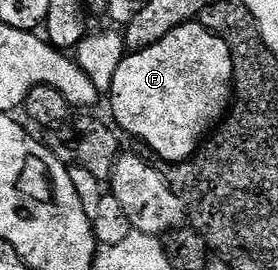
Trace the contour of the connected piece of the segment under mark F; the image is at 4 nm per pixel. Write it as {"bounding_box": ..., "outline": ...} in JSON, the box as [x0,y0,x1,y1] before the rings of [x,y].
{"bounding_box":[110,21,233,164],"outline":[[[199,21],[174,28],[174,32],[158,40],[158,44],[125,53],[122,64],[118,64],[118,72],[114,72],[110,91],[111,121],[125,135],[128,133],[145,142],[164,164],[185,162],[200,149],[209,131],[225,117],[228,101],[233,101],[232,66],[232,47],[218,35],[211,34]]]}

